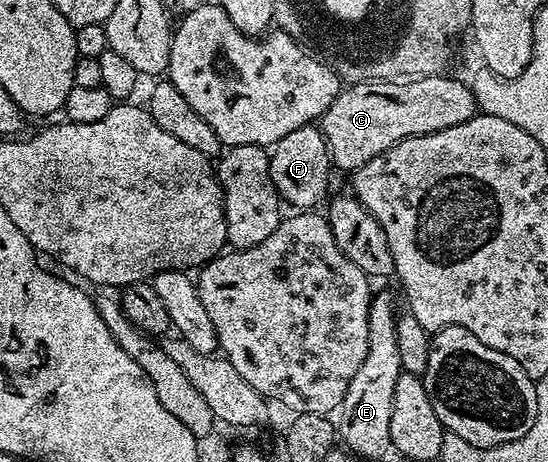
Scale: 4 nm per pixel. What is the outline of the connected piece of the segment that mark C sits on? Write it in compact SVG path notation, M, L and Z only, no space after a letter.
M449 74L402 80L365 78L342 87L335 102L321 115L319 127L327 142L332 167L352 174L371 162L371 158L383 154L383 150L407 138L459 126L459 122L467 122L478 112L472 87L466 81L464 84L452 80Z

